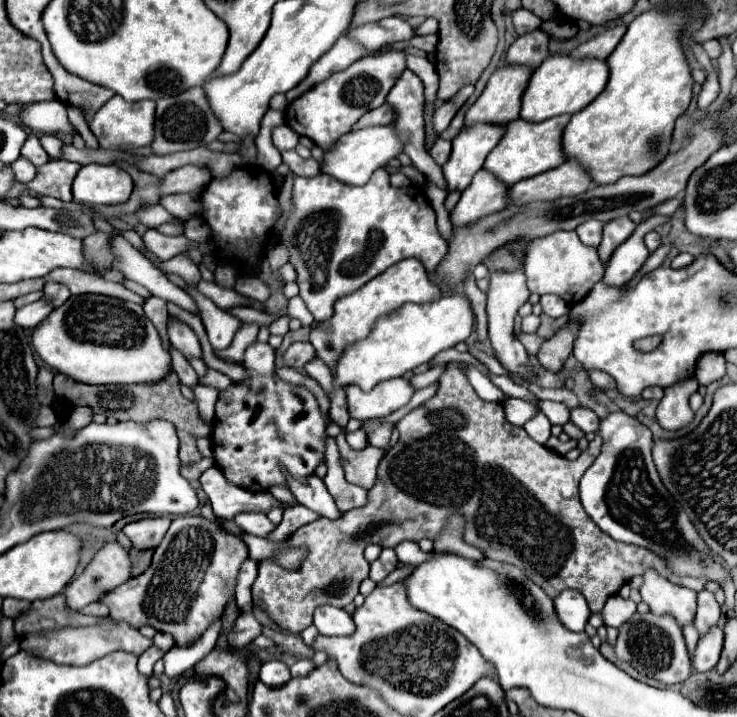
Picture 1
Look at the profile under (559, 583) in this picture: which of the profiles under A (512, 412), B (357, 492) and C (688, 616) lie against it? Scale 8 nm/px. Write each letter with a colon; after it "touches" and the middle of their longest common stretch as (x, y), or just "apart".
A: touches (508, 419)
B: touches (360, 507)
C: touches (670, 580)

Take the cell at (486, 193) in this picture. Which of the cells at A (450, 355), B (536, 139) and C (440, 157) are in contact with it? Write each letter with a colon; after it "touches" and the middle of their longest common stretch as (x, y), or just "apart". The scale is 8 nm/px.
A: apart
B: touches (496, 176)
C: apart

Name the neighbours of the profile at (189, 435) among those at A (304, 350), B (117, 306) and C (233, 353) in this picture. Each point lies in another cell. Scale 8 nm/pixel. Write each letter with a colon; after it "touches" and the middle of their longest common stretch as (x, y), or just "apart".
A: apart
B: touches (111, 383)
C: apart

